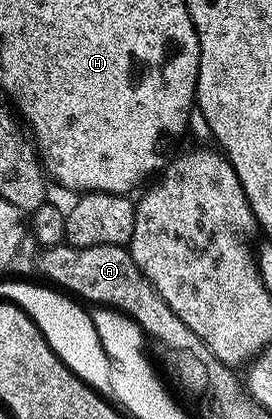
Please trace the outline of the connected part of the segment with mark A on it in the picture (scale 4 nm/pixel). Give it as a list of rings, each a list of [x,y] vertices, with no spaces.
[[[64,243],[39,251],[35,267],[39,274],[47,277],[50,284],[100,306],[108,306],[125,314],[153,342],[163,345],[163,349],[178,354],[179,350],[201,347],[204,342],[179,321],[175,313],[156,291],[142,277],[124,246],[91,246],[74,248]]]

